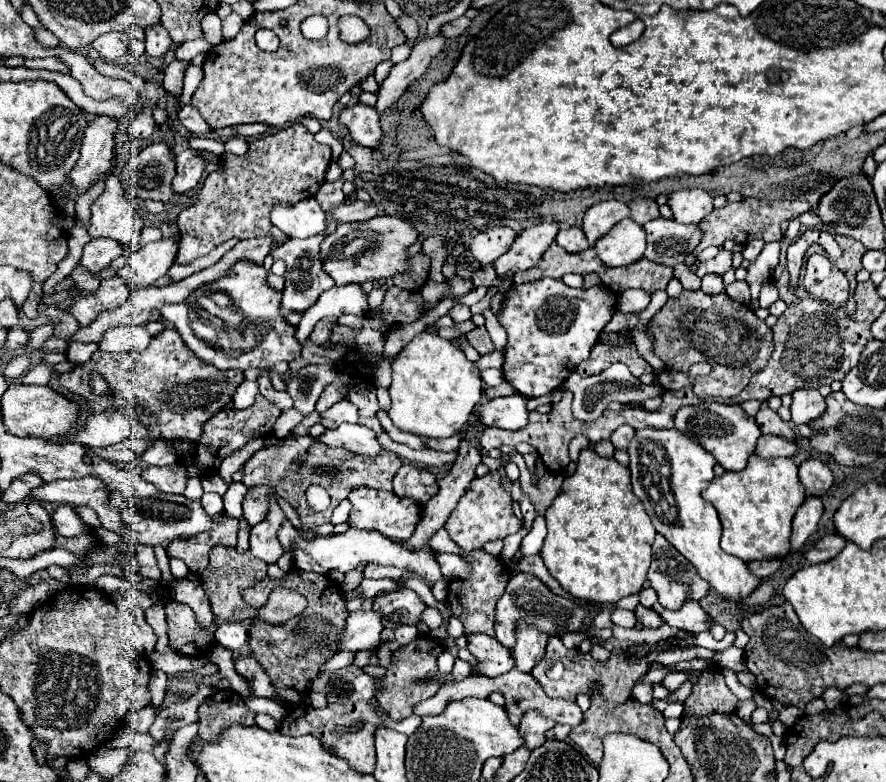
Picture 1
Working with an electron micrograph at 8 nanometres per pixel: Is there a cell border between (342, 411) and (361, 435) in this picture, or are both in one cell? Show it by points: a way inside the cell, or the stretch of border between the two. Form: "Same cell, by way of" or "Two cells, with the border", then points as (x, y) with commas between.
Two cells, with the border (326, 429), (336, 428), (337, 426), (340, 426), (342, 423), (358, 423)

